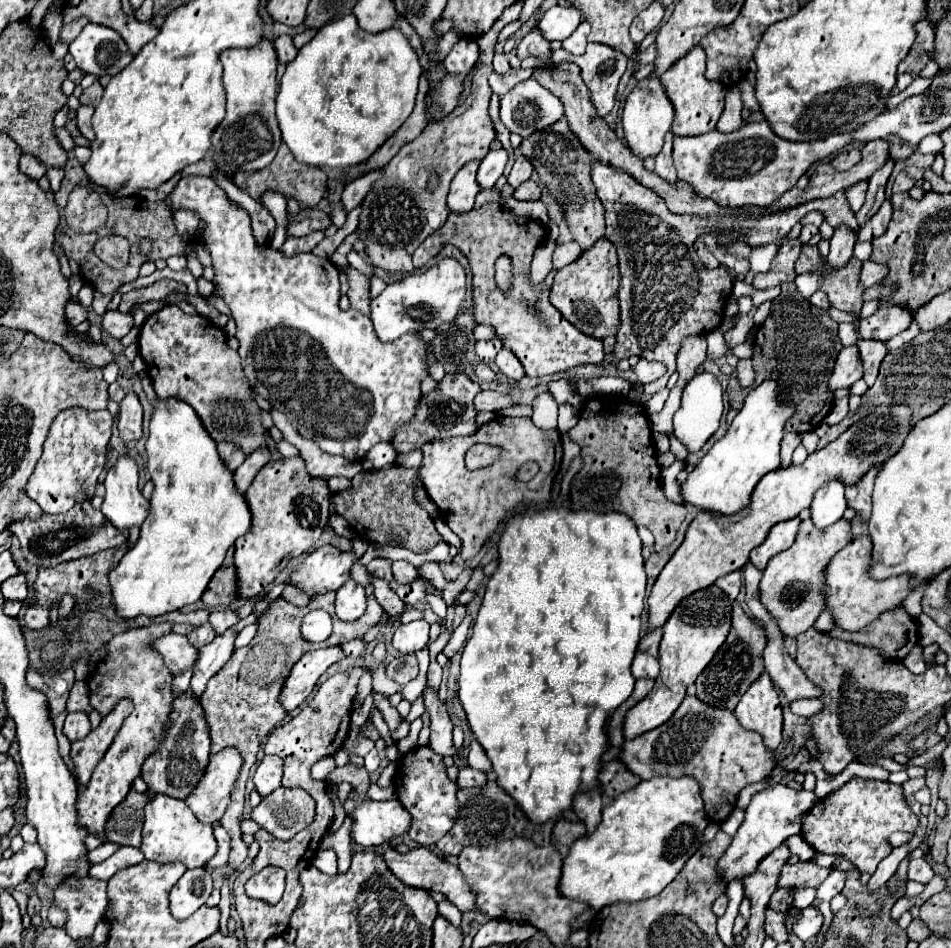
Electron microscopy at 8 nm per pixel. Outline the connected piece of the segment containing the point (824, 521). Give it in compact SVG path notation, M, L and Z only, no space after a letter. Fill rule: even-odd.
M830 480L830 484L824 484L810 504L810 520L816 528L824 530L826 526L838 522L846 510L844 500L844 484L838 484L836 480Z

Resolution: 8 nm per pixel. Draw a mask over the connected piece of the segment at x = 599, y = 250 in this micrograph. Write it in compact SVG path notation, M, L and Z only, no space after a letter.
M602 238L598 244L594 244L594 248L586 250L576 262L556 272L550 290L550 302L582 334L602 340L606 336L614 336L618 330L618 298L616 298L618 286L620 286L620 272L618 272L616 248L614 244Z

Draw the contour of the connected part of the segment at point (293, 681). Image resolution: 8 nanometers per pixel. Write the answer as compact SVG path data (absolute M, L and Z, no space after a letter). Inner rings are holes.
M330 646L322 650L306 652L290 670L290 674L284 680L282 692L278 696L284 710L298 708L308 694L314 690L318 678L332 666L334 662L340 662L344 658L344 652L340 646Z

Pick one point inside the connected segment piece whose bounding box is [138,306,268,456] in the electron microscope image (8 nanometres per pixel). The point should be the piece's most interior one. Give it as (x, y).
(186, 356)

